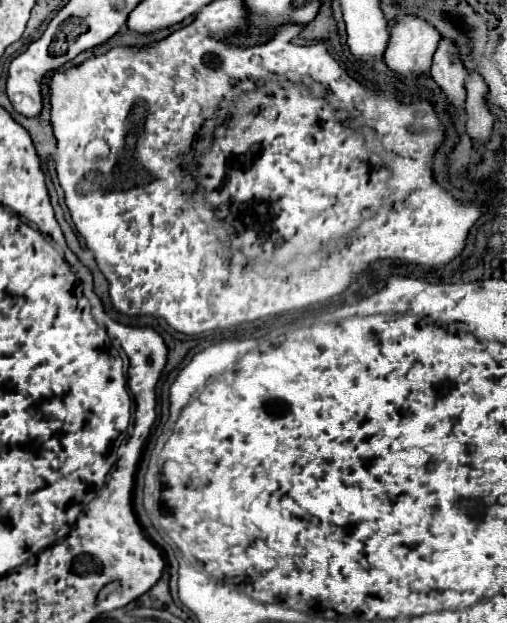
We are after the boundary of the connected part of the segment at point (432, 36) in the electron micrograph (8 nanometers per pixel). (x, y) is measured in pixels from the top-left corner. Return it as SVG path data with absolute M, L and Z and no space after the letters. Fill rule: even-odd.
M404 16L390 30L390 44L384 52L384 62L402 80L428 74L432 54L440 42L438 32L424 20Z

